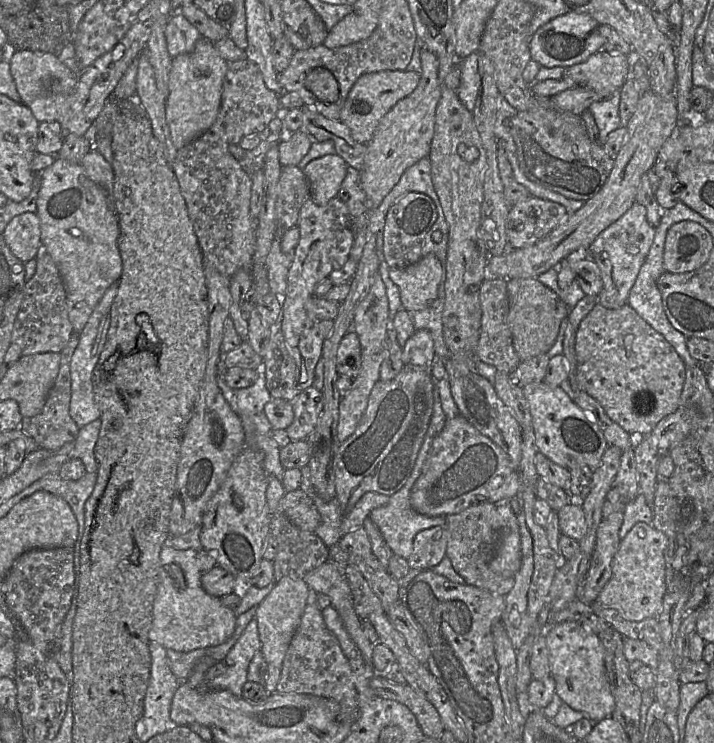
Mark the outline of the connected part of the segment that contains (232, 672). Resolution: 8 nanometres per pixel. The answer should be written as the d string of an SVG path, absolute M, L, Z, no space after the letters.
M254 617L226 655L224 659L226 672L211 681L206 681L206 690L227 690L237 697L242 697L249 664L260 648L258 623Z

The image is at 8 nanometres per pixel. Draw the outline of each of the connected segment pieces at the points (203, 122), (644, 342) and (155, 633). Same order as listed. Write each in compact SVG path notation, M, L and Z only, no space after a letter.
M204 37L196 42L191 52L179 54L172 59L165 118L171 140L177 149L200 137L215 122L221 107L222 87L228 65L213 42Z
M597 303L579 324L575 335L574 348L576 355L577 381L580 388L595 399L604 409L609 418L619 424L632 437L638 438L650 435L656 425L664 417L674 413L680 407L680 396L685 382L686 366L667 340L645 322L629 304L624 304L615 309L608 309Z
M170 544L161 548L149 641L156 641L165 649L187 652L217 646L234 631L237 618L234 611L224 606L219 597L207 594L201 586L197 554L193 549L178 550Z

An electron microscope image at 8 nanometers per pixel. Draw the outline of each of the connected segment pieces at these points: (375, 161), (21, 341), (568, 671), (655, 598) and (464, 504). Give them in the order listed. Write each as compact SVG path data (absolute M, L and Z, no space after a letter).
M424 49L421 52L421 78L412 94L400 100L381 119L374 137L367 144L361 186L366 194L367 210L377 208L399 182L403 173L420 159L429 156L435 132L436 110L441 98L442 82L438 74L437 57Z
M42 244L35 260L36 271L25 283L23 300L14 323L11 342L21 348L22 355L60 353L73 334L65 287L55 262Z
M562 621L551 624L544 635L556 687L555 693L574 710L583 713L592 722L612 716L615 699L610 689L605 667L605 650L598 635L585 629L577 621Z
M637 523L621 540L612 561L611 578L599 593L597 601L605 607L617 610L625 619L642 621L657 617L666 592L665 550L667 536L647 523Z
M458 414L447 418L444 428L434 438L429 457L410 493L411 507L427 516L457 514L479 503L496 503L502 499L513 499L520 489L520 476L509 456L489 437L481 434L465 417Z

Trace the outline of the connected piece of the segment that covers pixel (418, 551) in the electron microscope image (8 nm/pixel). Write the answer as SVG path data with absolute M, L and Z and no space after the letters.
M445 524L419 531L407 558L410 568L428 570L439 564L446 557L448 538L449 531Z

